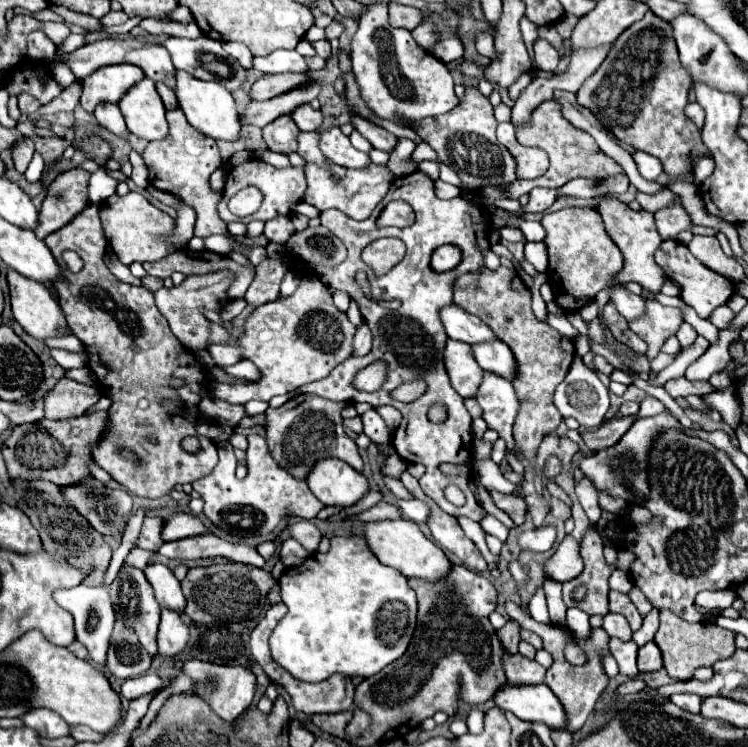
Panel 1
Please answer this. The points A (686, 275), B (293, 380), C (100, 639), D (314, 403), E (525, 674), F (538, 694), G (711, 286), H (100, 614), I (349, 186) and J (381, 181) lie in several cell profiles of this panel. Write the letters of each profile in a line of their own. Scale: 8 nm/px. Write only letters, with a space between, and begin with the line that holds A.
A G
B
C H
D
E
F
I J

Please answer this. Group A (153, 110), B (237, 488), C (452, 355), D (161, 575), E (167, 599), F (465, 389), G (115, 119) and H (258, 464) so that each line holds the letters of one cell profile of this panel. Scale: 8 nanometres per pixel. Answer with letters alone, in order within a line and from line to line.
A
B H
C F
D E
G

